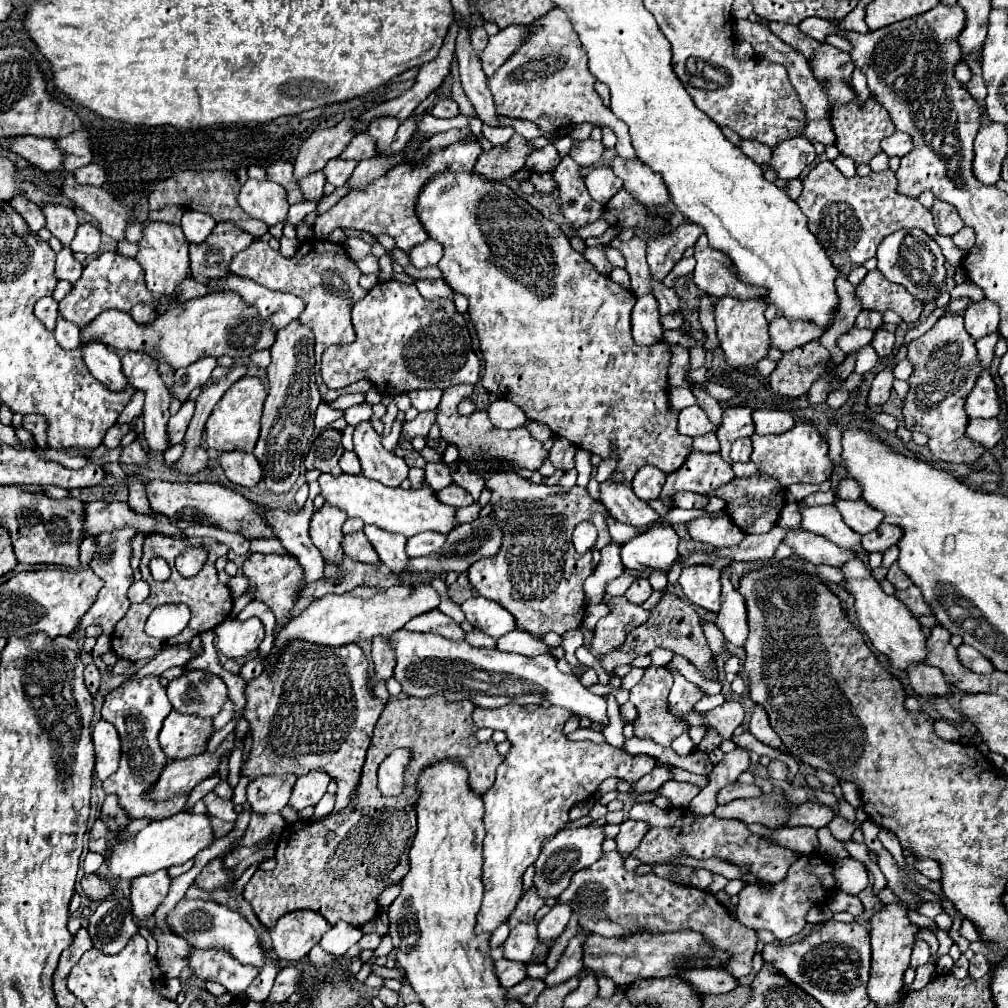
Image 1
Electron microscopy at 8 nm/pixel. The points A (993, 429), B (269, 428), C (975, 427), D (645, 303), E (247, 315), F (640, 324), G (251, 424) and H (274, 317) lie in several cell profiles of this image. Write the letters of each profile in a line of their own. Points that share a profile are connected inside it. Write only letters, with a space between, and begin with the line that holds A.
A C
B
D F
E
G
H

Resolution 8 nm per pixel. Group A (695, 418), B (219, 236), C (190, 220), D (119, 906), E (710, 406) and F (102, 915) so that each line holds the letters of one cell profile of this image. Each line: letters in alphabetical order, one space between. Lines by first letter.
A
B
C
D F
E

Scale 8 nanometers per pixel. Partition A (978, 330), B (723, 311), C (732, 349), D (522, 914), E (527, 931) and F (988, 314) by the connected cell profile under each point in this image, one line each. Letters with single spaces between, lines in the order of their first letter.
A F
B C
D
E

